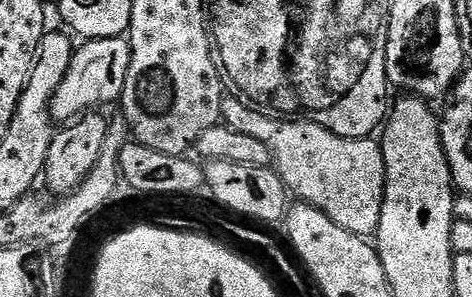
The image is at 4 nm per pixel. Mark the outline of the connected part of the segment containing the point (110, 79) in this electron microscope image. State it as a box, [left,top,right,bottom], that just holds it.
[51,36,131,123]

